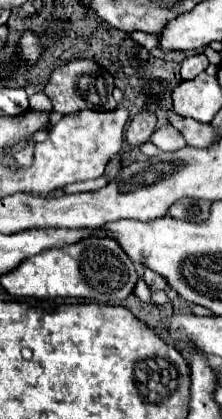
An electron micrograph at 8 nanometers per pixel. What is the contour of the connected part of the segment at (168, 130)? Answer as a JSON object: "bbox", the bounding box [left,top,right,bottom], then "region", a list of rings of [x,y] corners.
{"bbox":[150,125,186,151],"region":[[[166,125],[166,127],[156,129],[150,141],[152,141],[160,151],[176,151],[176,149],[186,147],[184,137],[182,137],[180,131],[176,131],[172,125]]]}

